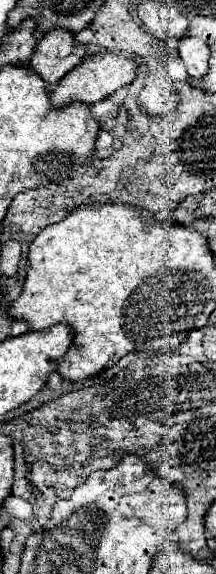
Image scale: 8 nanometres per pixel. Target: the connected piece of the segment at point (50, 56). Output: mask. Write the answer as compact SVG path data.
M56 28L56 32L46 32L36 44L34 56L30 60L30 70L42 76L44 82L56 84L72 68L76 68L86 56L86 46L74 42L72 32Z

